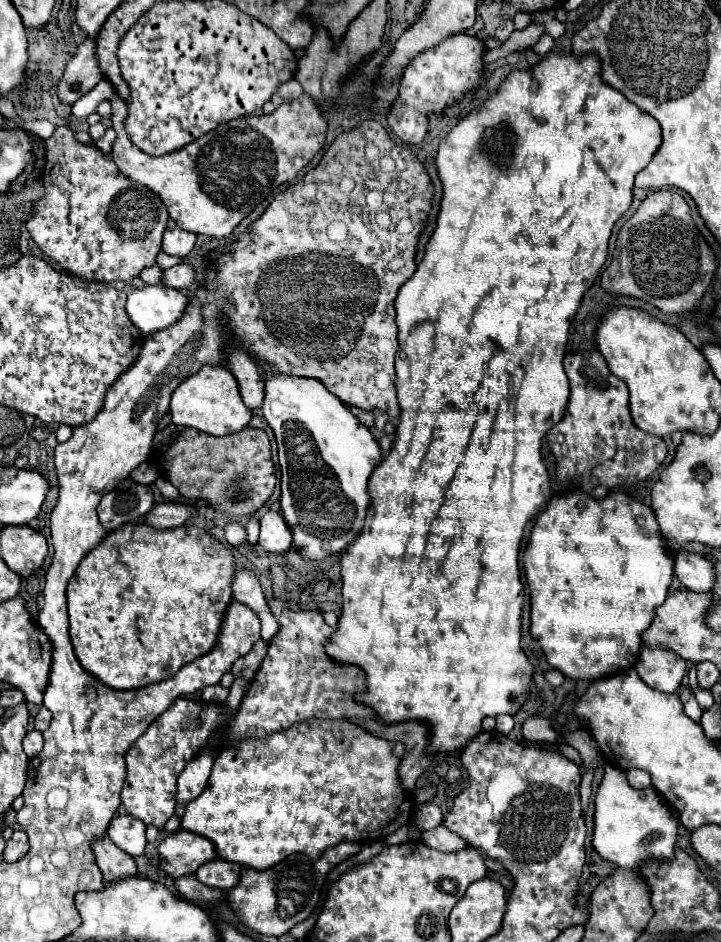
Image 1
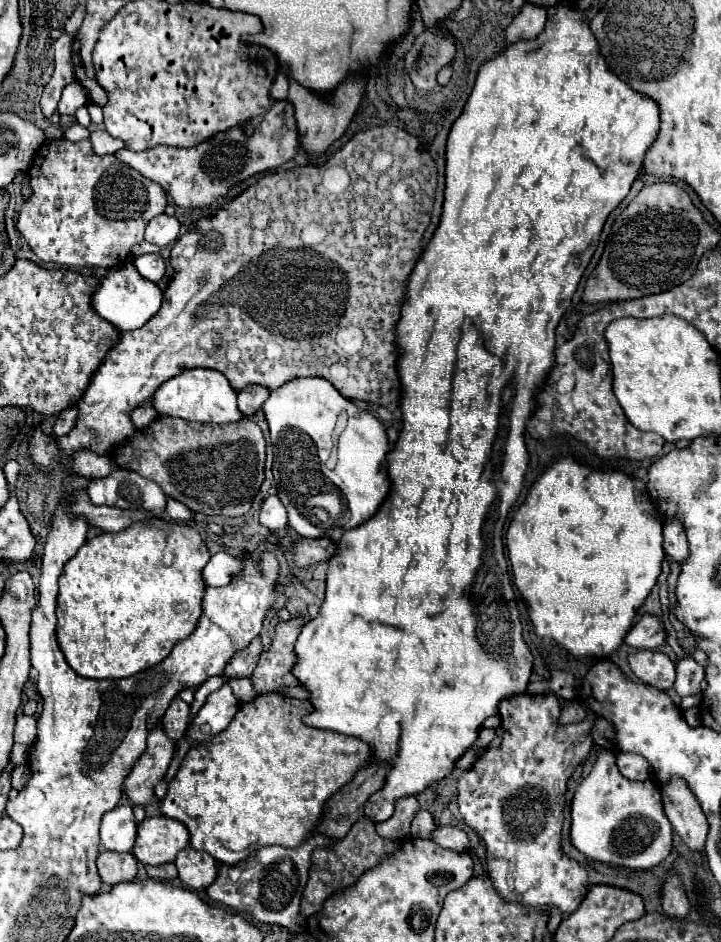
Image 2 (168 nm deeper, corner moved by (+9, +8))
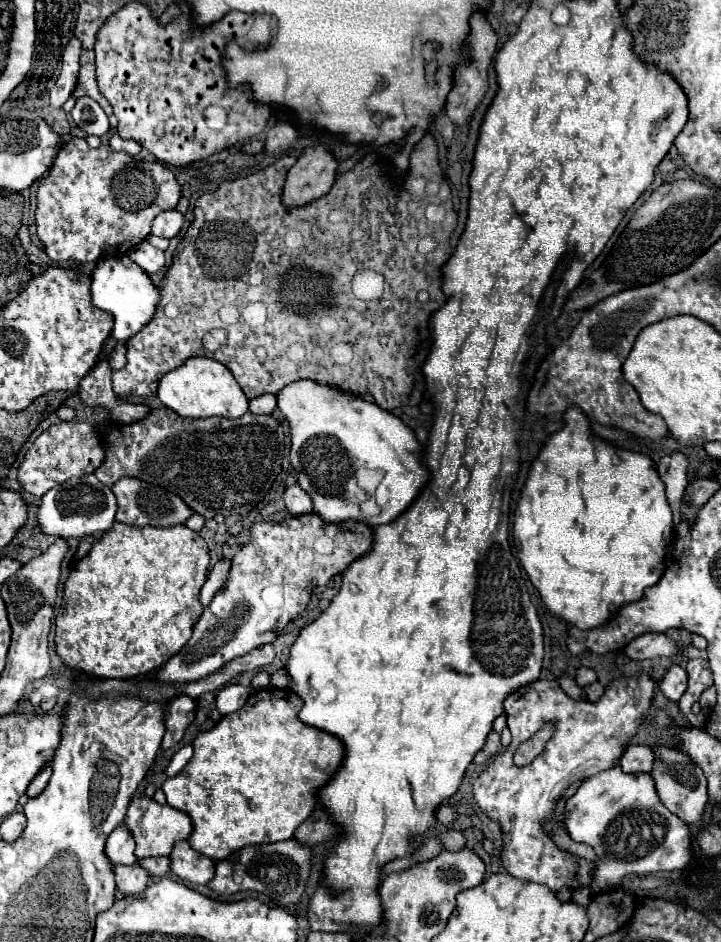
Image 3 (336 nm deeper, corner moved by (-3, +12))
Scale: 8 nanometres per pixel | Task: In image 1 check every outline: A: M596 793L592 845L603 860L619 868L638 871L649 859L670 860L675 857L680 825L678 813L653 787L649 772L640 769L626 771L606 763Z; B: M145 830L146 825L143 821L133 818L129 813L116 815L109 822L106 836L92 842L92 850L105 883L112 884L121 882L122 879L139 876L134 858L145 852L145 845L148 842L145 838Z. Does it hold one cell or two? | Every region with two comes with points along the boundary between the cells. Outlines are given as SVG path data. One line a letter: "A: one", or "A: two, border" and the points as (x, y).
A: two, border (626, 771), (626, 779), (631, 786), (641, 789), (651, 785)
B: two, border (106, 836), (120, 848), (133, 858)

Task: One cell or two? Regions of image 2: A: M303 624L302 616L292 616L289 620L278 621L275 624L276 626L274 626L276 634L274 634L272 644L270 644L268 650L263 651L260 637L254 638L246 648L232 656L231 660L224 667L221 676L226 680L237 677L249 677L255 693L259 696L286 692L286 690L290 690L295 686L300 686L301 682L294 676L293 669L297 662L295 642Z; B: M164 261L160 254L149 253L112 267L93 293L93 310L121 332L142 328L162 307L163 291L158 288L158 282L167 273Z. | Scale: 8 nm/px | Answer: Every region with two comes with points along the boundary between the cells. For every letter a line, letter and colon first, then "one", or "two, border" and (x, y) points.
A: two, border (262, 650), (255, 668), (248, 676)
B: two, border (132, 260), (133, 266), (139, 273), (148, 280), (157, 283)

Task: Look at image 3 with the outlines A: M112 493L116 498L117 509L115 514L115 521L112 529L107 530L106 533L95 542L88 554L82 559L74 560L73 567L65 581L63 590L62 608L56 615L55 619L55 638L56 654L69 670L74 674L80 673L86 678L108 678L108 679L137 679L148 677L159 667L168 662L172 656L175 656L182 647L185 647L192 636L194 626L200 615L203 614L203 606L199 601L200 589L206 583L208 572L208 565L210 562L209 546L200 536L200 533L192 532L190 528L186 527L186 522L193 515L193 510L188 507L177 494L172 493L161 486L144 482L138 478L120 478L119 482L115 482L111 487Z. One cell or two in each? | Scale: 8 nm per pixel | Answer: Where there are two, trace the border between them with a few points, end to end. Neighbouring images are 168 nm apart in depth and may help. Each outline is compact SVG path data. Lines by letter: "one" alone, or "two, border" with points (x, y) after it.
A: two, border (115, 521), (134, 526), (166, 527), (178, 524), (185, 525)

